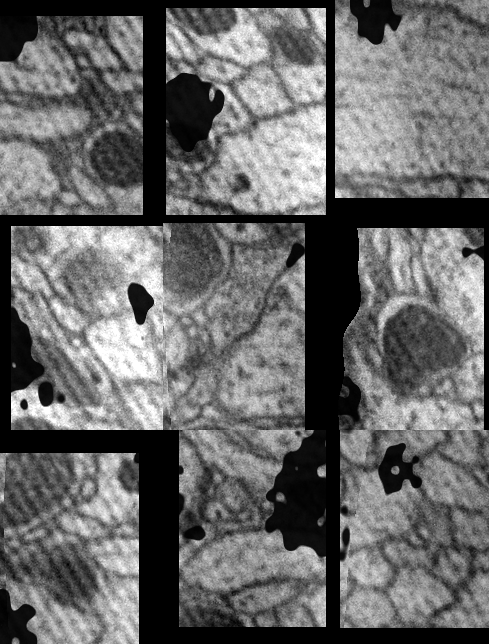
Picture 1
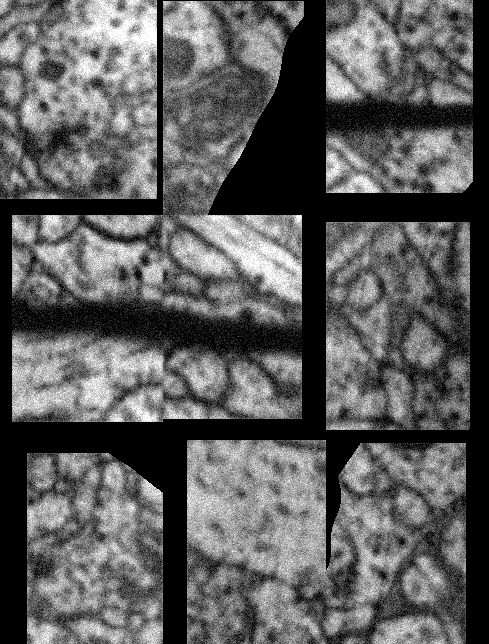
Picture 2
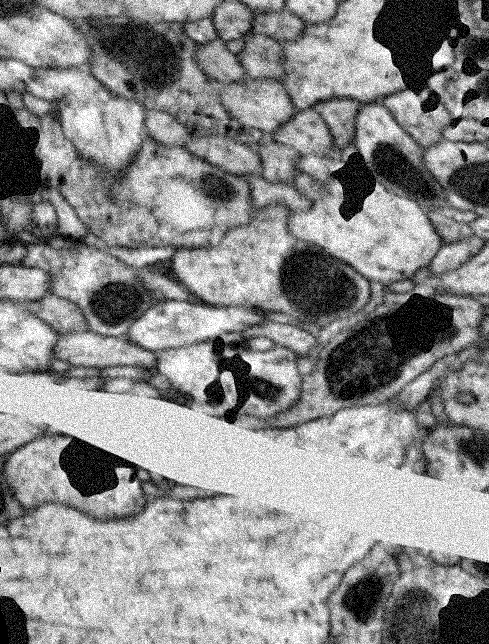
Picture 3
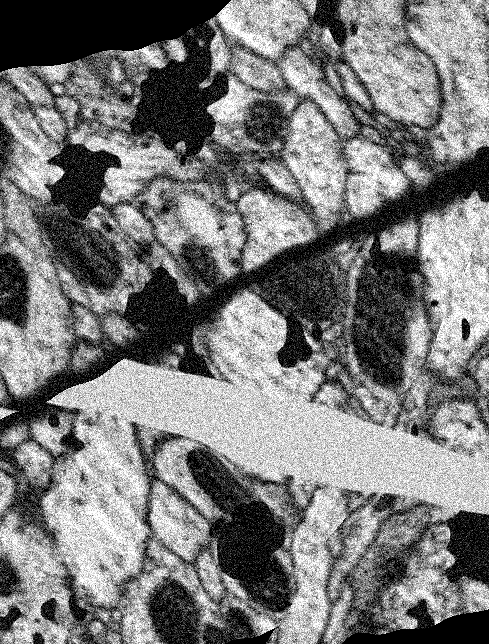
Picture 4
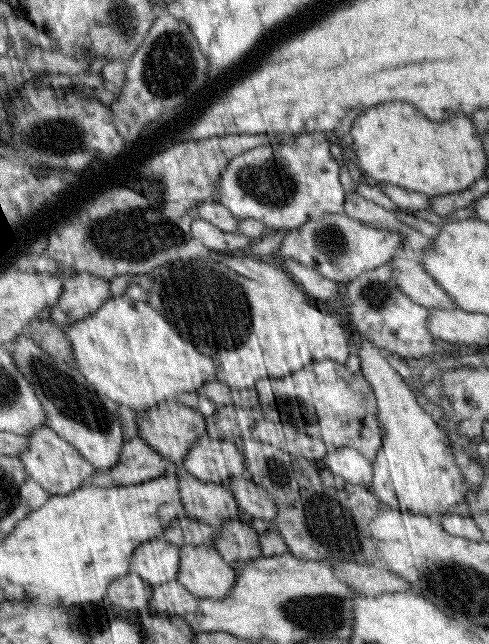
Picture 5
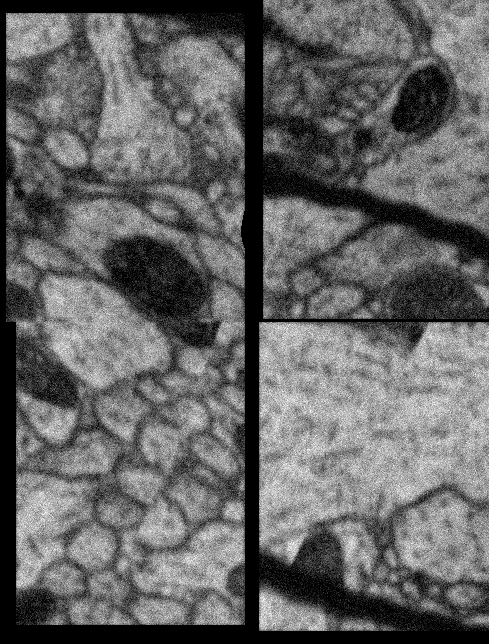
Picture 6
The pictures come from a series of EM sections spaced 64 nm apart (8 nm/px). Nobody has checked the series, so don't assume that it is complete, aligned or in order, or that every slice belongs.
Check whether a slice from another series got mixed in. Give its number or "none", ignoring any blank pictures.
2

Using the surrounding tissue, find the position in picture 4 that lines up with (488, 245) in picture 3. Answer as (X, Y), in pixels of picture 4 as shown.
(298, 521)

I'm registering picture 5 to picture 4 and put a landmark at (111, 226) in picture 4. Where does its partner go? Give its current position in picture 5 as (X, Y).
(357, 494)

